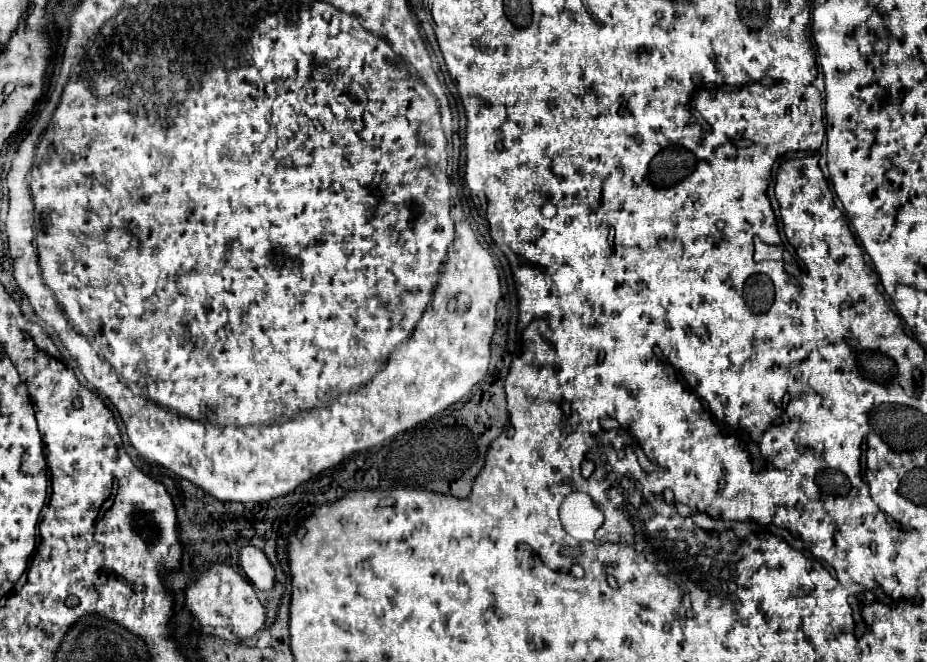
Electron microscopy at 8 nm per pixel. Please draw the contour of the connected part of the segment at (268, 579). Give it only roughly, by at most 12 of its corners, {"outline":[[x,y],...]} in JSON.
{"outline":[[242,547],[240,567],[254,587],[274,585],[274,567],[256,547]]}

